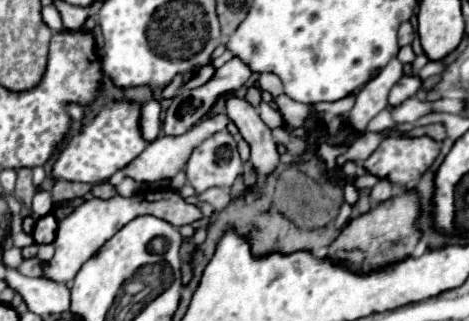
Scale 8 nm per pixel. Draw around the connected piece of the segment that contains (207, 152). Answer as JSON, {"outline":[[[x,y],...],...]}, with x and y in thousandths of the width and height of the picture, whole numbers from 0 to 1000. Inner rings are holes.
{"outline":[[[463,411],[450,430],[433,436],[412,467],[394,536],[399,536],[399,573],[407,573],[420,598],[437,598],[441,586],[454,586],[454,579],[488,586],[488,579],[497,579],[497,567],[510,548],[518,555],[522,579],[539,579],[548,567],[548,536],[539,530],[539,517],[522,523],[522,505],[514,498],[514,486],[505,474],[505,442],[497,436],[497,424],[488,411]]]}

